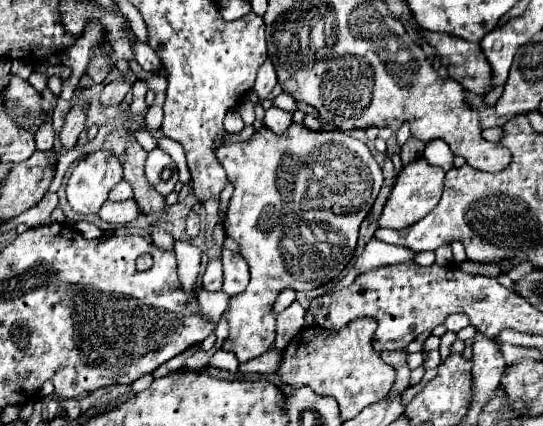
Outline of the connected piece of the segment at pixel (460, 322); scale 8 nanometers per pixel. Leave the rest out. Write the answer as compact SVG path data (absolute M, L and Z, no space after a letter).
M455 313L455 315L449 315L447 321L445 321L445 327L453 333L457 333L459 329L467 327L469 325L469 317L467 315L461 315L461 313Z

